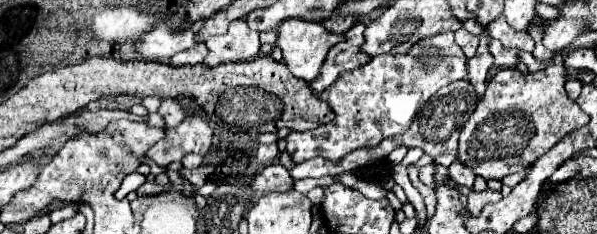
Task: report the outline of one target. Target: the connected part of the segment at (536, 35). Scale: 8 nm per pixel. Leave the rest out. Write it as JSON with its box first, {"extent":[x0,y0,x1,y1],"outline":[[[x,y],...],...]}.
{"extent":[527,16,547,44],"outline":[[[535,16],[533,22],[527,26],[527,32],[529,32],[529,36],[535,40],[535,44],[543,44],[545,28],[547,28],[547,22],[545,22],[541,16]]]}

